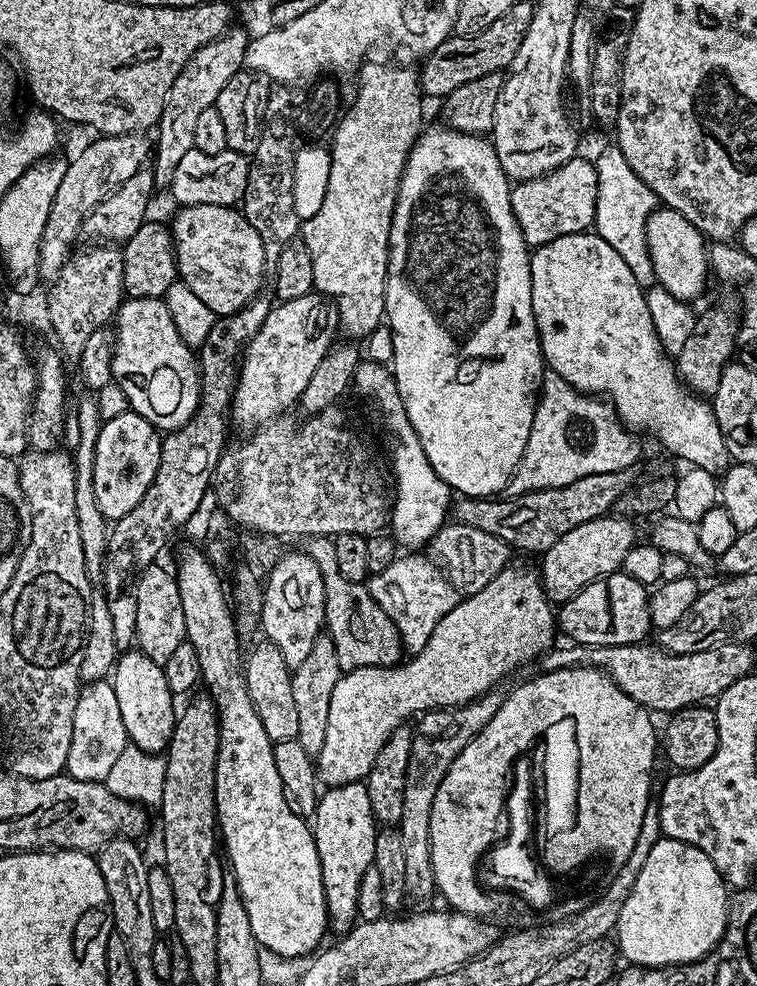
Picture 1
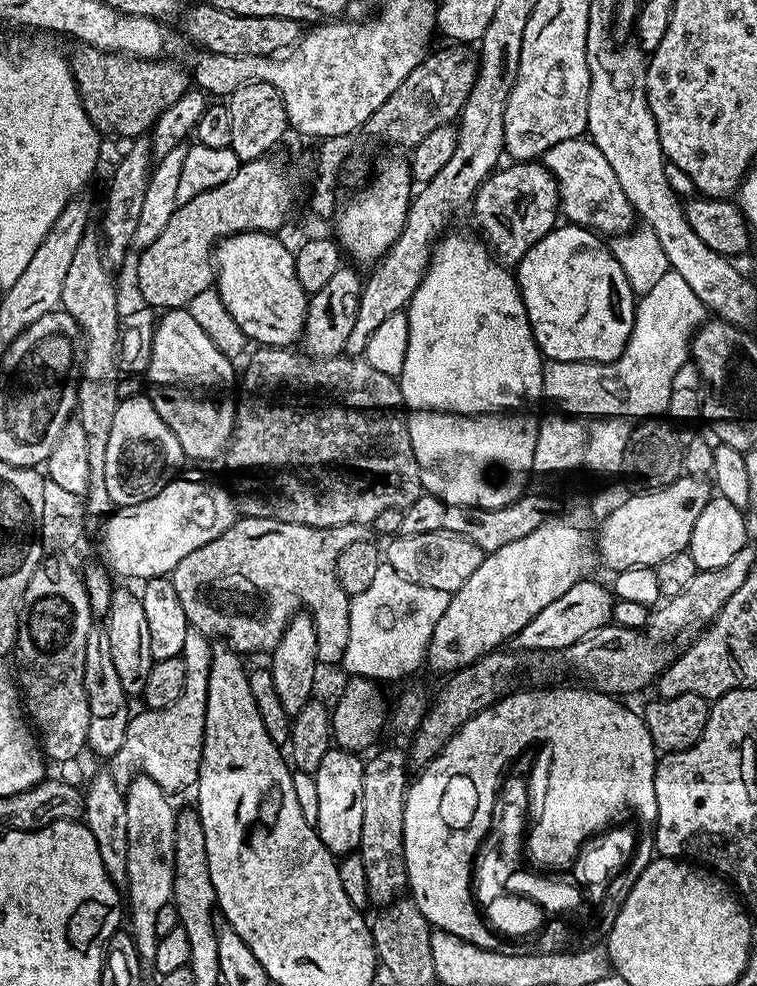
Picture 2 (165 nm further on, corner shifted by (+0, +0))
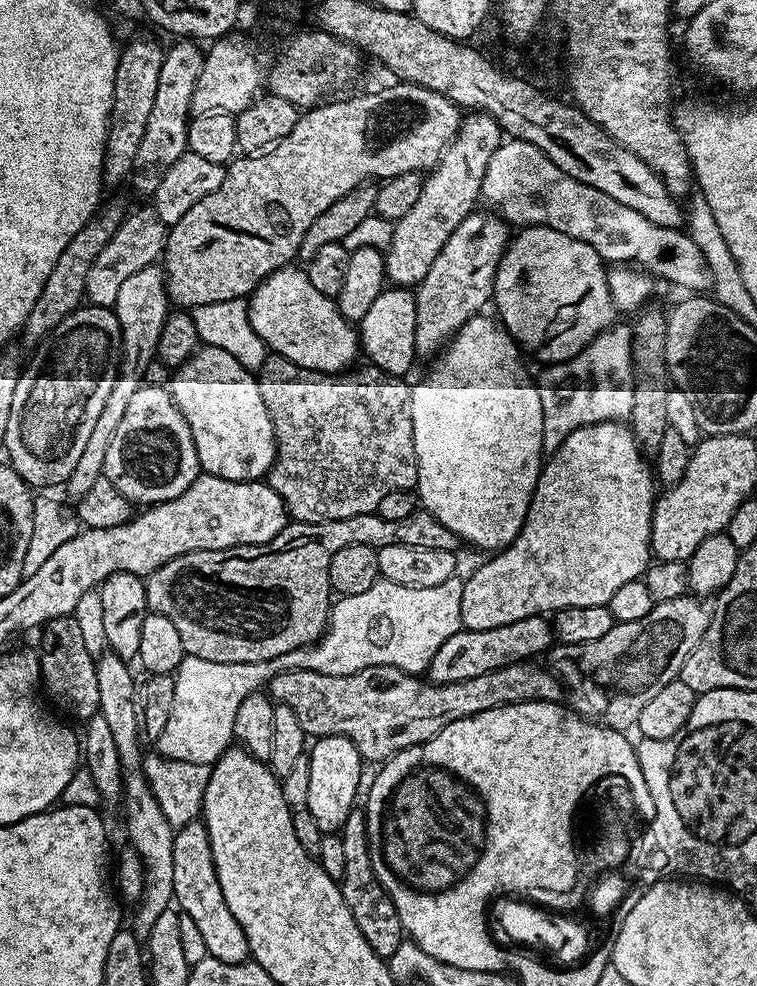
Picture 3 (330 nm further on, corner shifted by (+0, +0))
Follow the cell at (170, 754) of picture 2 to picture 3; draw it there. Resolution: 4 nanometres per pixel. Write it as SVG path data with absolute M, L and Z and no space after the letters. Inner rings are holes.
M459 575L451 576L442 586L433 588L415 588L398 586L398 582L379 579L370 590L362 594L339 597L332 605L328 618L328 627L319 641L298 650L288 651L266 662L206 662L206 658L185 655L175 670L174 706L162 734L154 741L157 753L166 759L178 759L181 762L194 762L213 765L216 759L234 744L234 718L238 706L251 692L261 691L278 674L294 670L314 670L318 674L354 674L370 666L394 666L404 672L423 673L430 666L438 646L446 642L462 628L462 590L464 580Z

